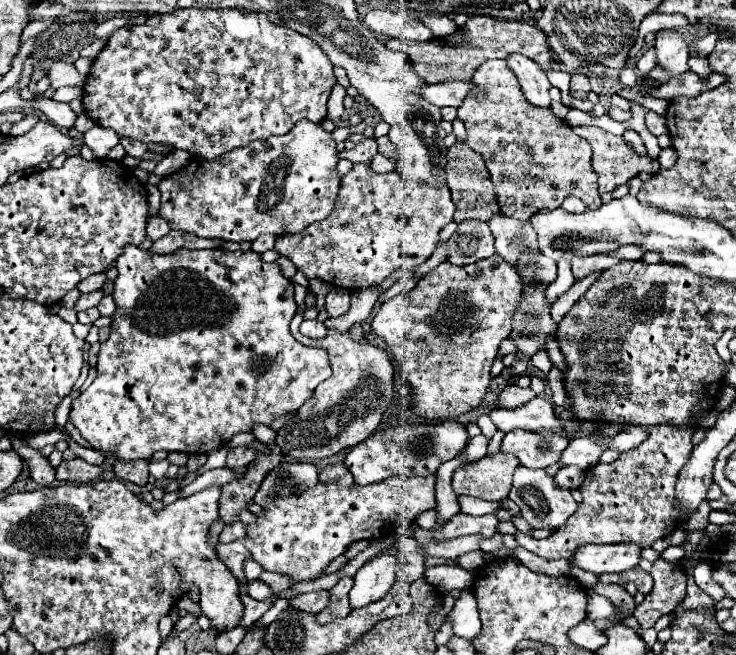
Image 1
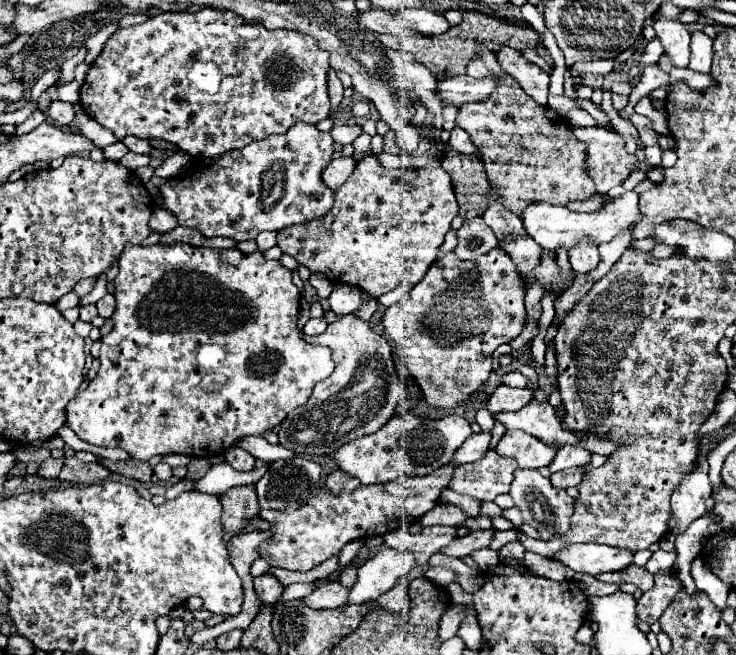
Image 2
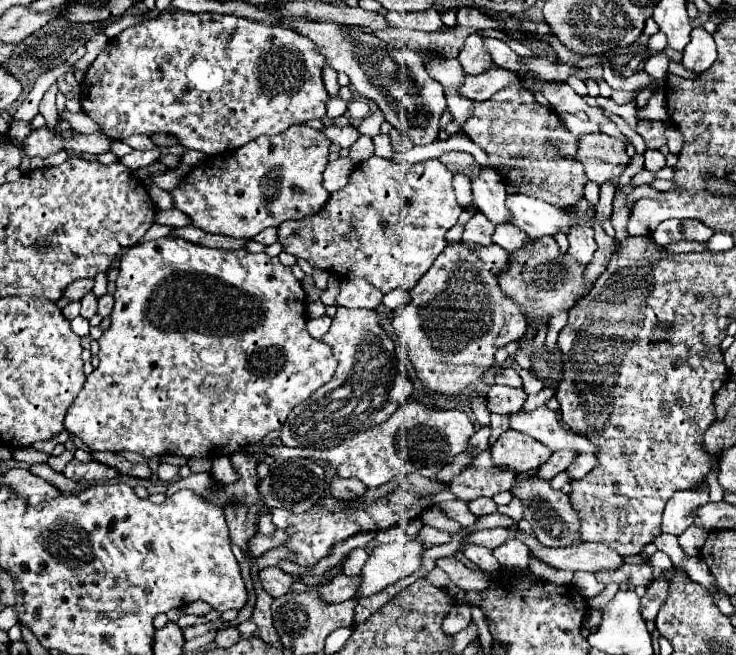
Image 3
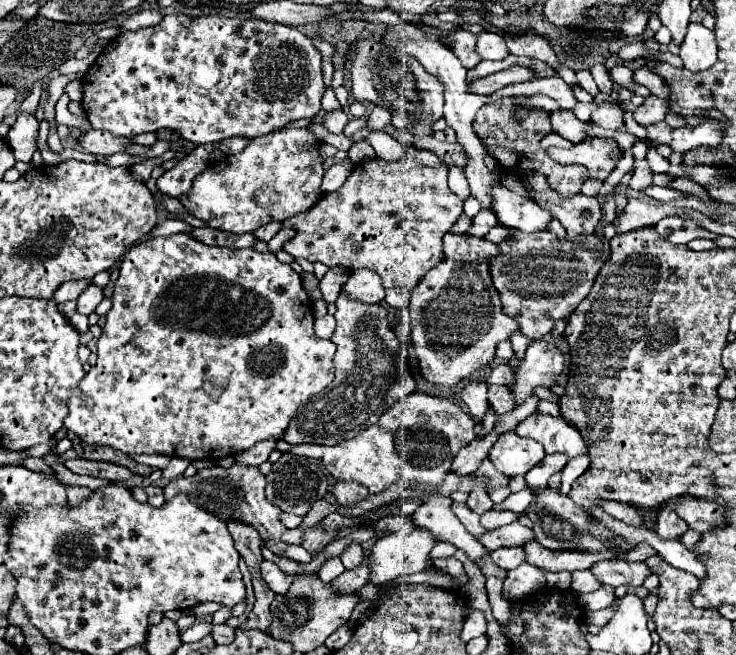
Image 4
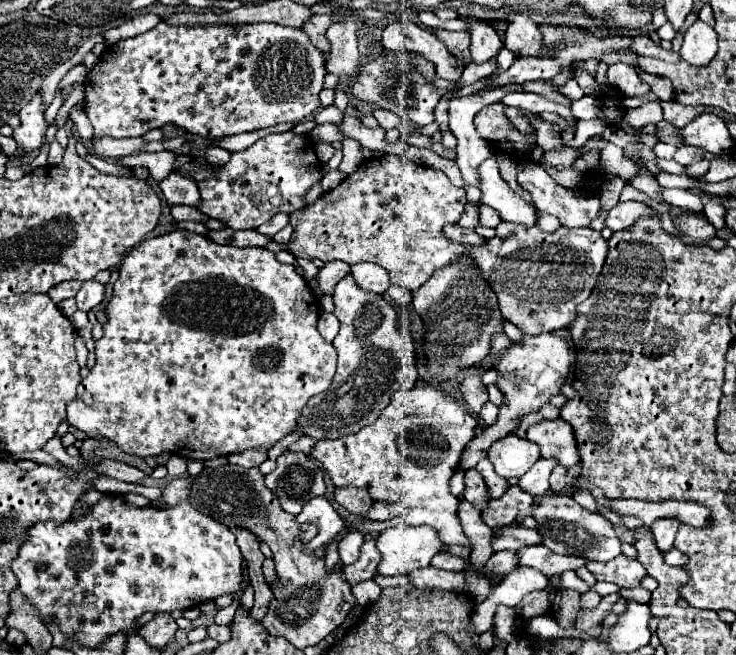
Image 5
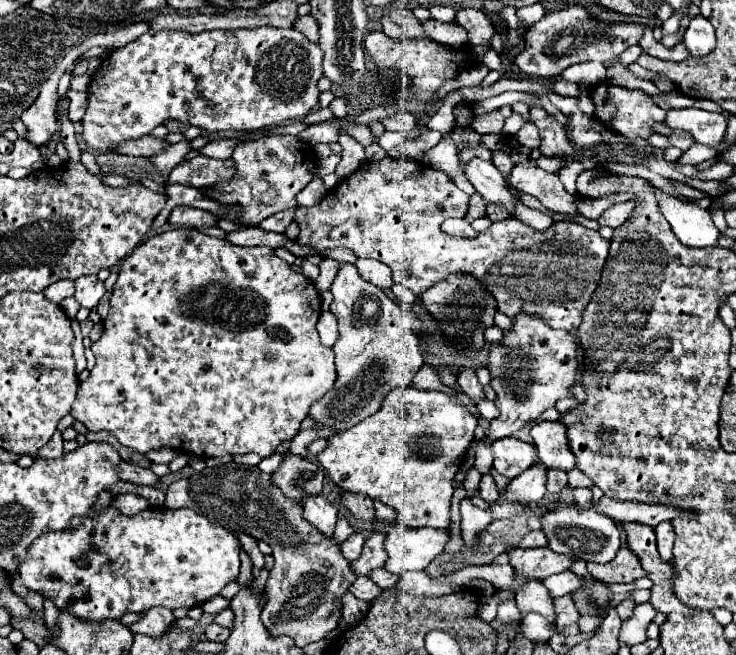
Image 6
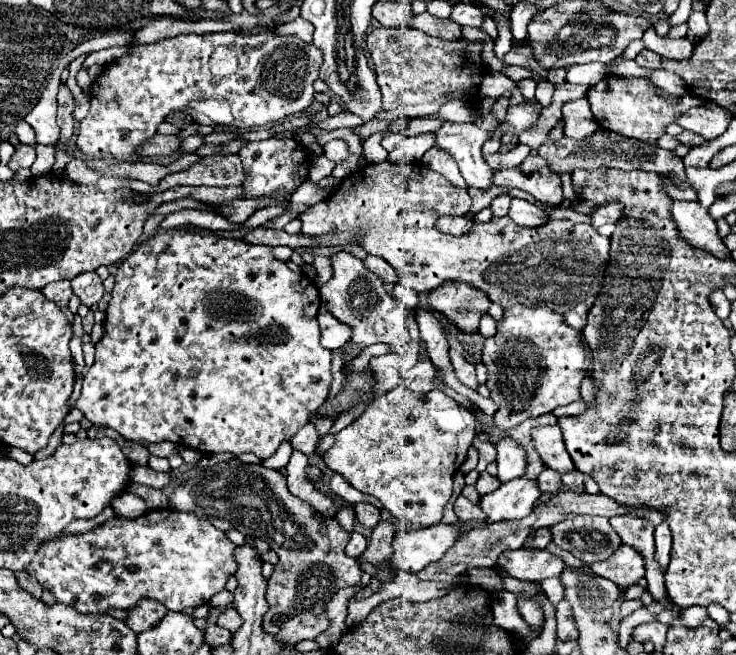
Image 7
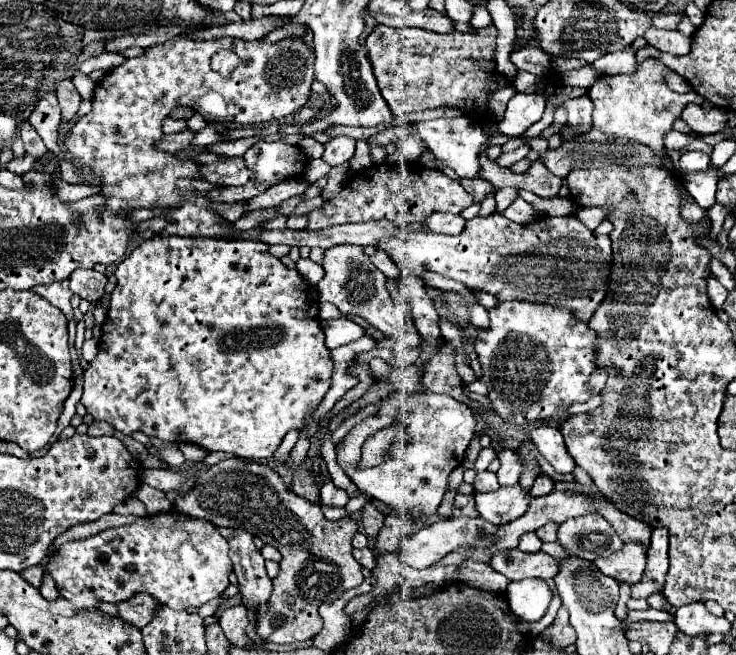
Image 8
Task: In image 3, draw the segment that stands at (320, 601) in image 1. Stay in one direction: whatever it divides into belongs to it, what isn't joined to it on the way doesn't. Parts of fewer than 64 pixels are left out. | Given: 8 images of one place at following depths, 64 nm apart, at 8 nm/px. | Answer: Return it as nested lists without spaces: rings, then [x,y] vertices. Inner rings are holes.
[[[338,574],[336,578],[332,578],[332,582],[328,582],[326,586],[322,586],[322,598],[330,604],[334,602],[344,602],[348,598],[354,598],[360,586],[360,576],[344,576]]]

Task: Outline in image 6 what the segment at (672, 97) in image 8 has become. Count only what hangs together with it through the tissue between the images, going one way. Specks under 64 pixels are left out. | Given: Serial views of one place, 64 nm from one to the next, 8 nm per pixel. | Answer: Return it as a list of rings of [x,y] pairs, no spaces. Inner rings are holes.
[[[602,82],[590,92],[594,102],[594,116],[608,128],[622,136],[634,136],[634,138],[650,138],[654,134],[652,126],[656,122],[666,120],[666,110],[662,110],[654,98],[642,90],[624,90],[620,86],[614,86],[610,82]]]

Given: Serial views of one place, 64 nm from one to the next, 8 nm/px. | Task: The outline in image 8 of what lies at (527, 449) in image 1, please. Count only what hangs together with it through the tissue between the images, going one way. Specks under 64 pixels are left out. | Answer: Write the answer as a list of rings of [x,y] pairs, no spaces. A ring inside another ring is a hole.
[[[502,448],[498,452],[498,458],[500,458],[500,470],[496,472],[496,476],[498,476],[500,486],[518,484],[522,468],[520,468],[520,462],[516,458],[516,452],[512,452],[510,448]]]

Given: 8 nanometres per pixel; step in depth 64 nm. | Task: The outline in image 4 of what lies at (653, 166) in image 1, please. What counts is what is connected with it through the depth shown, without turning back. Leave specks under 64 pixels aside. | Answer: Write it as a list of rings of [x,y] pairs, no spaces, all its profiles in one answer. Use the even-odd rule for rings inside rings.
[[[587,137],[580,144],[576,144],[572,150],[566,148],[554,148],[550,146],[546,152],[552,160],[558,160],[560,164],[572,164],[578,162],[588,168],[590,178],[606,180],[608,174],[616,168],[612,160],[608,160],[608,152],[616,150],[616,142],[610,138]]]

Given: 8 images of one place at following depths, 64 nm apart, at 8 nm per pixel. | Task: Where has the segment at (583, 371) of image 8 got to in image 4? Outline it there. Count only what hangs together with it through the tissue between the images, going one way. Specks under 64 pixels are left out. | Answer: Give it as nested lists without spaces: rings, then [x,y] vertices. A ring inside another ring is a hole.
[[[532,340],[526,348],[526,354],[516,360],[516,368],[512,368],[514,382],[508,384],[514,394],[514,406],[522,406],[526,398],[536,396],[534,388],[552,388],[556,378],[564,370],[564,354],[554,342],[548,340]],[[492,430],[492,432],[486,434],[484,438],[474,440],[472,444],[464,446],[464,448],[458,452],[458,456],[454,458],[454,462],[452,462],[452,472],[462,474],[462,476],[466,476],[466,474],[470,474],[470,472],[476,472],[476,468],[480,468],[482,460],[488,456],[488,450],[492,448],[492,444],[494,444],[496,440],[498,440],[498,432]]]

